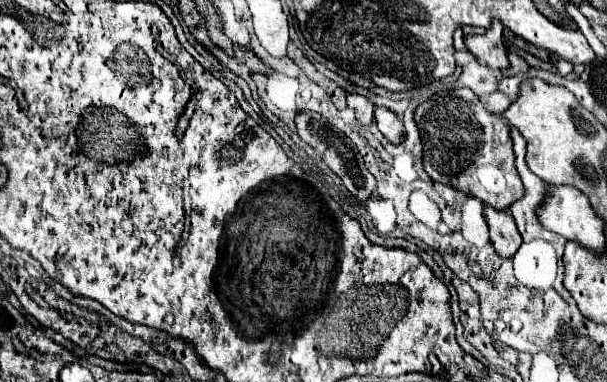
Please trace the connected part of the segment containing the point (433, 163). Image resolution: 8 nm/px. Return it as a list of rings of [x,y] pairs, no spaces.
[[[463,87],[435,93],[419,105],[415,121],[423,141],[423,167],[433,181],[473,195],[499,211],[523,197],[525,187],[515,169],[509,123],[505,117],[487,113],[471,89]]]

